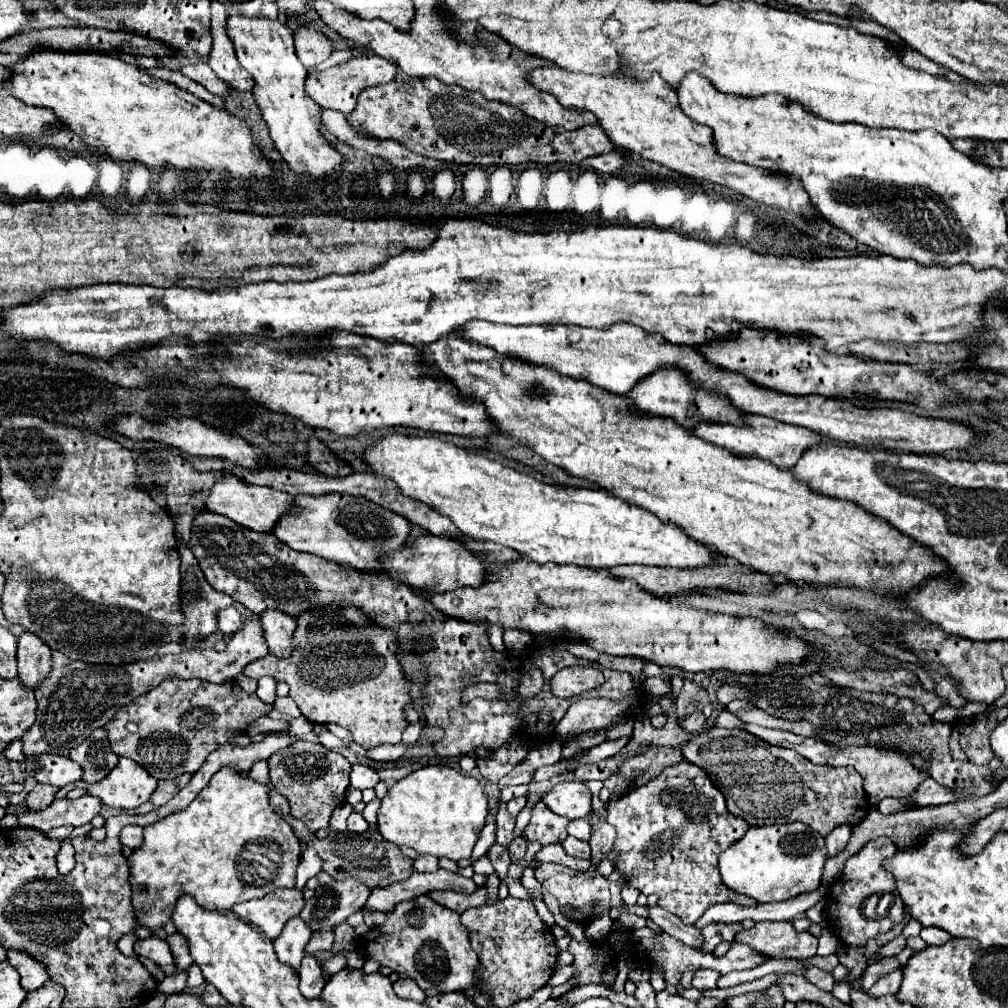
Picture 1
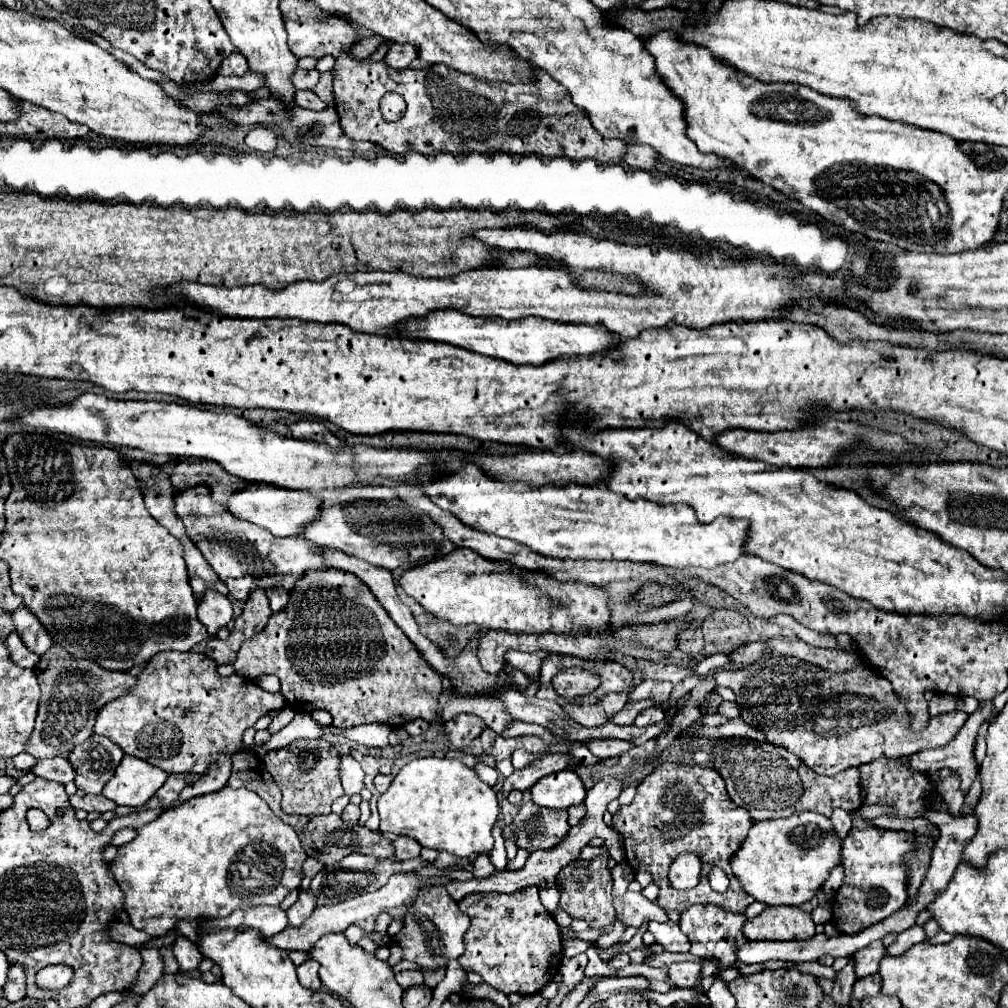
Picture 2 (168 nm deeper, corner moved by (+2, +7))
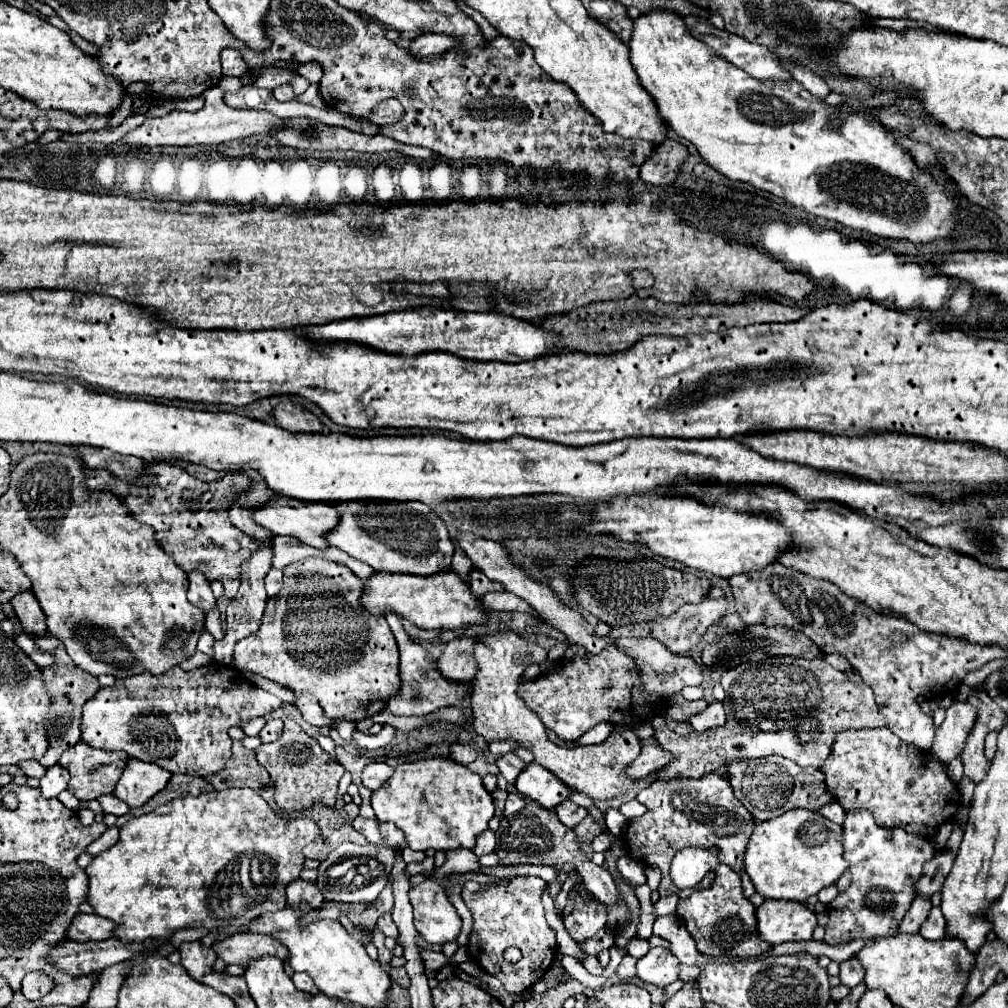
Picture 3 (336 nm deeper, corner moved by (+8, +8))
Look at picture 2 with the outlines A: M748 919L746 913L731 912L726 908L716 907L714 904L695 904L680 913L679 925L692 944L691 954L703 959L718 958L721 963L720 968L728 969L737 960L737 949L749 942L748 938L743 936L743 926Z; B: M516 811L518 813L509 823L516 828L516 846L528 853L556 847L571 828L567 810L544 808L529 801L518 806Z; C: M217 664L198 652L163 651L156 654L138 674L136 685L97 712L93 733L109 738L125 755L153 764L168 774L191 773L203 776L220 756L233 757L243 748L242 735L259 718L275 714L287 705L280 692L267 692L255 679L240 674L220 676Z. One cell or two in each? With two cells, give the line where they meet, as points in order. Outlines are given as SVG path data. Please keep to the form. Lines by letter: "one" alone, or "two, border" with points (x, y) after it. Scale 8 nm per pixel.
A: one
B: one
C: one

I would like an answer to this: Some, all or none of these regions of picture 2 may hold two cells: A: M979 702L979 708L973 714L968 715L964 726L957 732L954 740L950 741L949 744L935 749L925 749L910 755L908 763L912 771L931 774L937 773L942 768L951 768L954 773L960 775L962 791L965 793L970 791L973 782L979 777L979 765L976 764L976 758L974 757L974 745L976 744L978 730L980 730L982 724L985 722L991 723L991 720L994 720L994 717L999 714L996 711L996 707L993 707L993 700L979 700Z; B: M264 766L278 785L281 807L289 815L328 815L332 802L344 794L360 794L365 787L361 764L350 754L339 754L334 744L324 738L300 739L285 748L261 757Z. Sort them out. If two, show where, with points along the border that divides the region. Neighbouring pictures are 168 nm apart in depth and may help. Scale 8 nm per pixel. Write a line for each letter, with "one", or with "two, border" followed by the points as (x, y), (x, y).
A: one
B: two, border (340, 754), (339, 780), (345, 793)

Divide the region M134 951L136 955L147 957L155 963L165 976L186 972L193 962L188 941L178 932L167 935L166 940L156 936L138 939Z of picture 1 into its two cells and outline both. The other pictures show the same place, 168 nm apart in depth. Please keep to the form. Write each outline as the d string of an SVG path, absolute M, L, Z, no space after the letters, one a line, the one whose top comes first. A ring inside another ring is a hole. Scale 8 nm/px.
M175 932L171 935L167 935L165 941L167 941L168 946L170 946L176 968L179 969L180 972L186 972L188 966L193 962L186 937Z
M150 936L148 939L138 939L134 945L134 951L136 955L147 957L147 959L155 963L165 976L181 973L176 968L170 946L164 939L159 939L156 936Z

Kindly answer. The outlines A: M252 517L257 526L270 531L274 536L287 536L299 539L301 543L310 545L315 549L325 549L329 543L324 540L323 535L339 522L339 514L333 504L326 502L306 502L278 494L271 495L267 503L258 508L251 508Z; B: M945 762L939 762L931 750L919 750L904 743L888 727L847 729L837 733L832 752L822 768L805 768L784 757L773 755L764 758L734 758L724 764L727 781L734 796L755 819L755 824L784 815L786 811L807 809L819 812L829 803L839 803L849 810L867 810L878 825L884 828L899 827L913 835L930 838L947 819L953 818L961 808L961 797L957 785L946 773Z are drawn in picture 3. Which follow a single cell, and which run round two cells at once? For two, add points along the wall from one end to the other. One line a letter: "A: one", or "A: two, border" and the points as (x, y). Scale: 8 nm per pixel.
A: one
B: two, border (821, 768), (826, 788), (835, 801)

